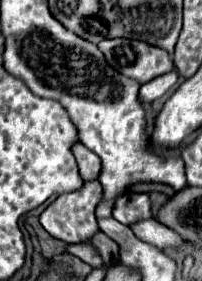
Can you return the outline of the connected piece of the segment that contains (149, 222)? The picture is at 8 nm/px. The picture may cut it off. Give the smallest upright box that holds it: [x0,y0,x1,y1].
[129,219,181,249]

